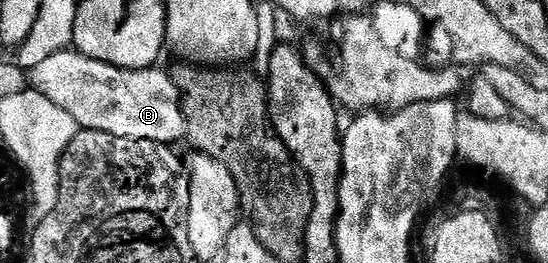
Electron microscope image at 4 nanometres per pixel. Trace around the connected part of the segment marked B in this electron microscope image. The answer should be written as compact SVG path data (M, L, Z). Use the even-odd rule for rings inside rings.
M67 48L32 66L30 73L33 74L28 84L47 95L57 107L63 107L80 128L107 131L123 139L157 141L167 146L186 136L181 92L172 76L161 67L120 69Z

